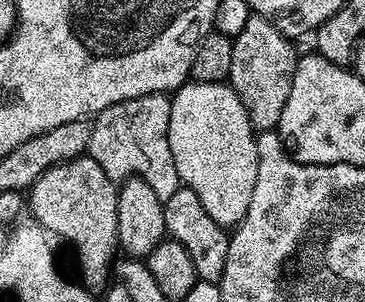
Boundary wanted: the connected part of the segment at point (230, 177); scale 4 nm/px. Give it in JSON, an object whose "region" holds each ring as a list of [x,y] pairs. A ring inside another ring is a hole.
{"region":[[[189,80],[171,95],[170,108],[170,152],[174,156],[174,168],[178,168],[181,183],[191,188],[202,200],[206,213],[218,220],[225,228],[235,228],[246,216],[250,199],[254,196],[254,184],[258,180],[257,131],[253,130],[250,118],[242,100],[232,91],[231,85],[224,82],[198,82]]]}

